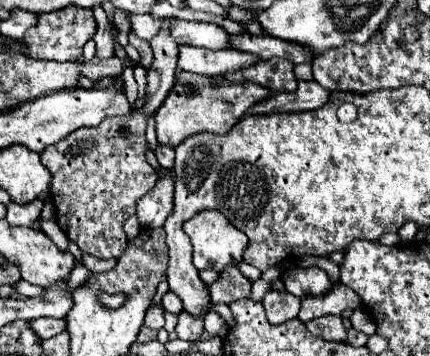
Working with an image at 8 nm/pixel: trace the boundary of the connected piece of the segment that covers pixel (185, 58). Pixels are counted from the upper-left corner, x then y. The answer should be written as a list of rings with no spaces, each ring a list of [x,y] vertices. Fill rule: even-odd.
[[[182,46],[180,58],[178,58],[178,68],[186,70],[186,72],[206,74],[206,76],[224,76],[228,72],[244,70],[256,62],[260,62],[258,56],[254,56],[250,52],[238,52],[234,48],[210,52],[206,48]]]

